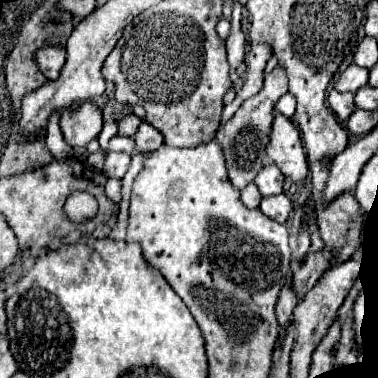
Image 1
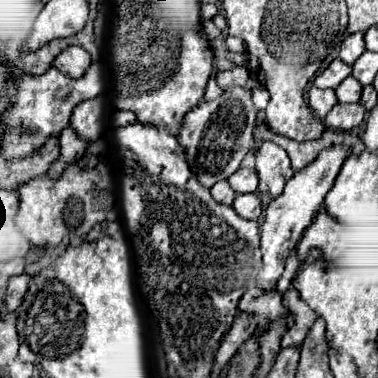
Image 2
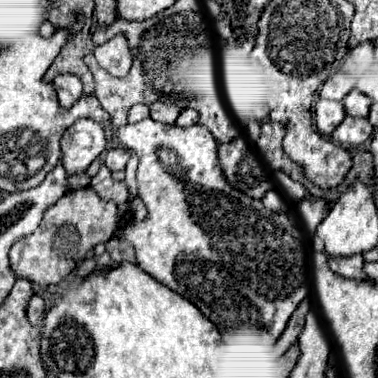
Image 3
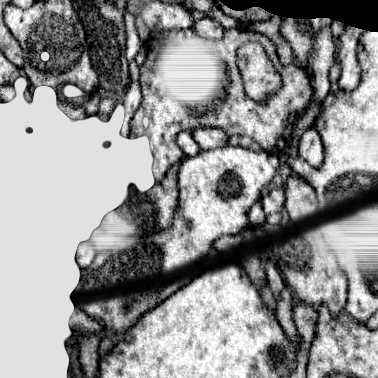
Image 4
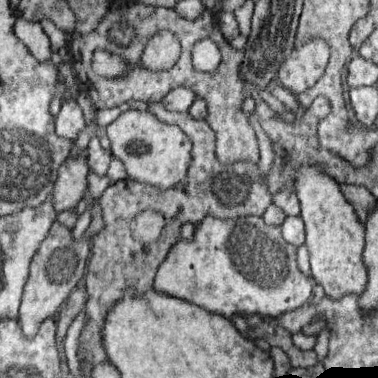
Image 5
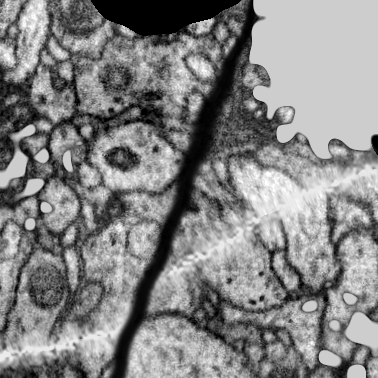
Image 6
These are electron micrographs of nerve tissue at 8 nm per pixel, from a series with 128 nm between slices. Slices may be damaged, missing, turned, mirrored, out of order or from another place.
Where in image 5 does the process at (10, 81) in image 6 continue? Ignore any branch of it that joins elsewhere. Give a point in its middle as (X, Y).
(44, 3)

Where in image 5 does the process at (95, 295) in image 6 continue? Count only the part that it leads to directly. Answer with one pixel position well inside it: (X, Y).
(75, 306)

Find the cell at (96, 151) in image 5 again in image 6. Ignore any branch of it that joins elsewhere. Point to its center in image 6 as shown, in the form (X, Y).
(89, 177)

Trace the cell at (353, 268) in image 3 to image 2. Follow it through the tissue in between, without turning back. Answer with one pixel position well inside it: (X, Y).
(335, 240)

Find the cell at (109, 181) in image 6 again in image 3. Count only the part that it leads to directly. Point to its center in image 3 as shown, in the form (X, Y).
(246, 270)

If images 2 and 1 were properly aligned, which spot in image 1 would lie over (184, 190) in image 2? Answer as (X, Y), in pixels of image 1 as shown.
(215, 200)

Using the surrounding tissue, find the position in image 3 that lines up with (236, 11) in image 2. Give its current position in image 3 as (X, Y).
(237, 25)

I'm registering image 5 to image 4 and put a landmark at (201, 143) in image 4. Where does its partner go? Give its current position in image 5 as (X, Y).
(176, 112)

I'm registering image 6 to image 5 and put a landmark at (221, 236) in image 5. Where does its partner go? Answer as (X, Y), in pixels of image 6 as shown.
(182, 243)

